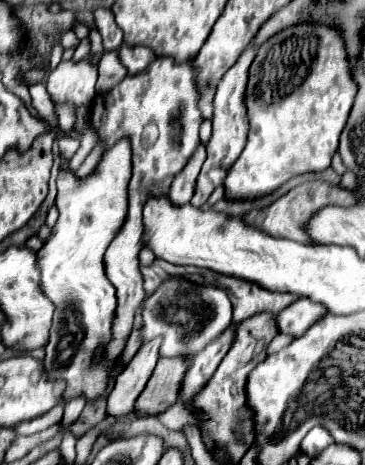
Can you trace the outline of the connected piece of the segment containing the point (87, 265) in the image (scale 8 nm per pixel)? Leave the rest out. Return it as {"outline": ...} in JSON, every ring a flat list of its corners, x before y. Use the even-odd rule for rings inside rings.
{"outline":[[32,83,30,85,30,95,32,95,32,105,38,109,46,121,50,121,50,131,62,133,58,137,58,149,60,149,60,159,66,161,66,167,60,167,58,173,58,197,56,197,56,207,60,211,56,225,50,231,50,237,42,243,42,247,36,251,38,259,38,269,40,269,40,281,42,281,42,291,50,301,54,301,56,311,54,311,54,321,50,329,50,341,46,345,46,357,44,357,44,367,50,377,66,379,66,395,64,401,76,395,84,395,88,401,96,399,104,387,106,387,106,377,110,373,110,367,106,363,92,363,94,351,104,349,104,345,110,341,112,335,112,319,114,319,114,309,116,309,116,293,114,287,110,285,106,277,106,267,104,267,104,253,110,245,110,241,118,235,118,229,122,227,122,221,126,219,126,209,128,209,128,183,130,183,130,141,122,137,118,145,112,145,98,161,98,165,86,175,78,177,74,169,70,169,70,159,74,155,74,139,70,135,64,135,64,131,54,125,56,113,50,113,48,103,52,101,46,85,44,83]]}

